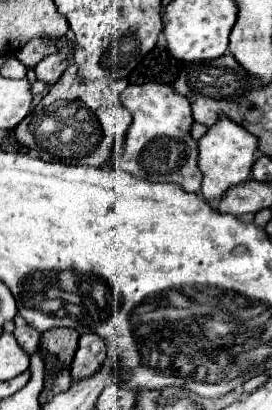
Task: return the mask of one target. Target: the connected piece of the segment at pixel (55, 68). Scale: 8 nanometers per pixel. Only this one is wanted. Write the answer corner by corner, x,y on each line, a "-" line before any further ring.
61,38
59,40
59,52
57,54
51,54
47,58
43,58
37,66
35,66
35,72
37,72
37,78
41,82
45,82
47,86
53,86
61,74
65,72
67,68
67,52
69,52
69,40
67,38

